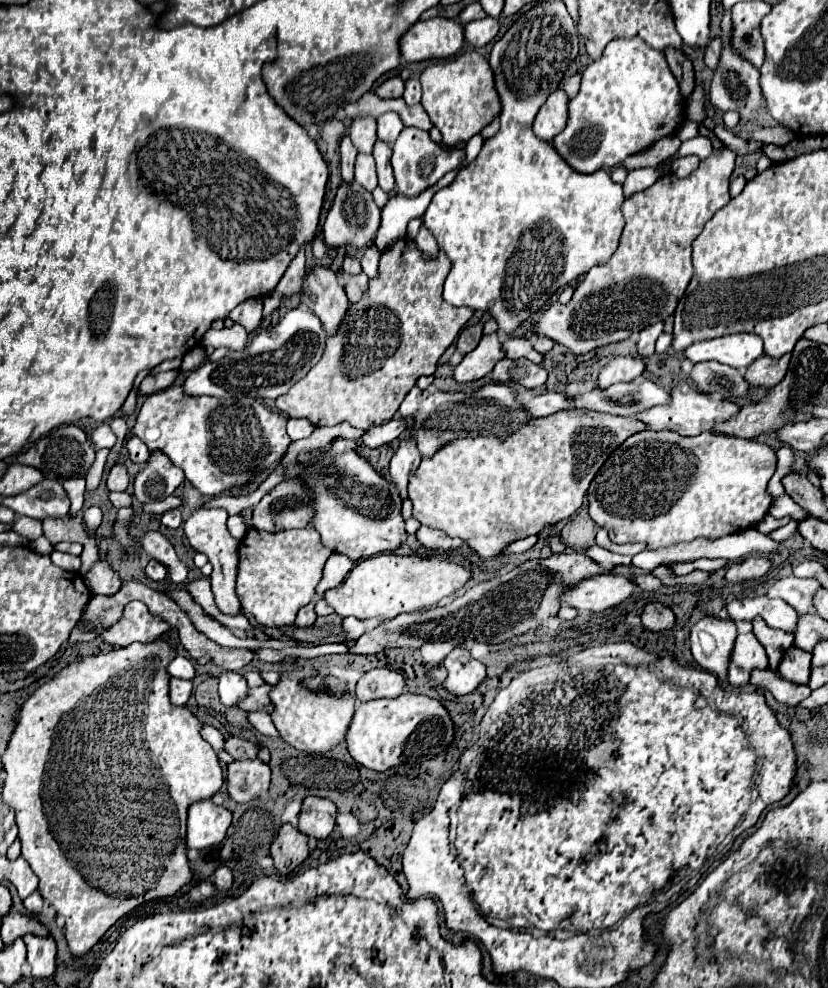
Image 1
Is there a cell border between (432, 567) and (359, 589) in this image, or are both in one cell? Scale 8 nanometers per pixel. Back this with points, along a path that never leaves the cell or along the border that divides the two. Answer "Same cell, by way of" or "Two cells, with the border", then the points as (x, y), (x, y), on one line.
Same cell, by way of (367, 586)

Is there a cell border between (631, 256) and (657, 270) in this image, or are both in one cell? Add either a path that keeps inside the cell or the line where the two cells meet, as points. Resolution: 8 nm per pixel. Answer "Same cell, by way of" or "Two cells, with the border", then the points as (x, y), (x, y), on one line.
Same cell, by way of (639, 271)

